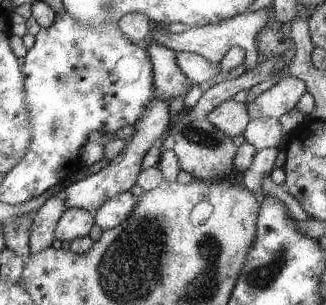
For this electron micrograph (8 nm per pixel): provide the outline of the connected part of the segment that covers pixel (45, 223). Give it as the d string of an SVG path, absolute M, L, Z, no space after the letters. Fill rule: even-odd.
M58 191L54 196L46 199L32 216L33 224L29 233L28 248L30 253L40 252L51 246L55 240L55 223L60 218L64 208L66 194Z

